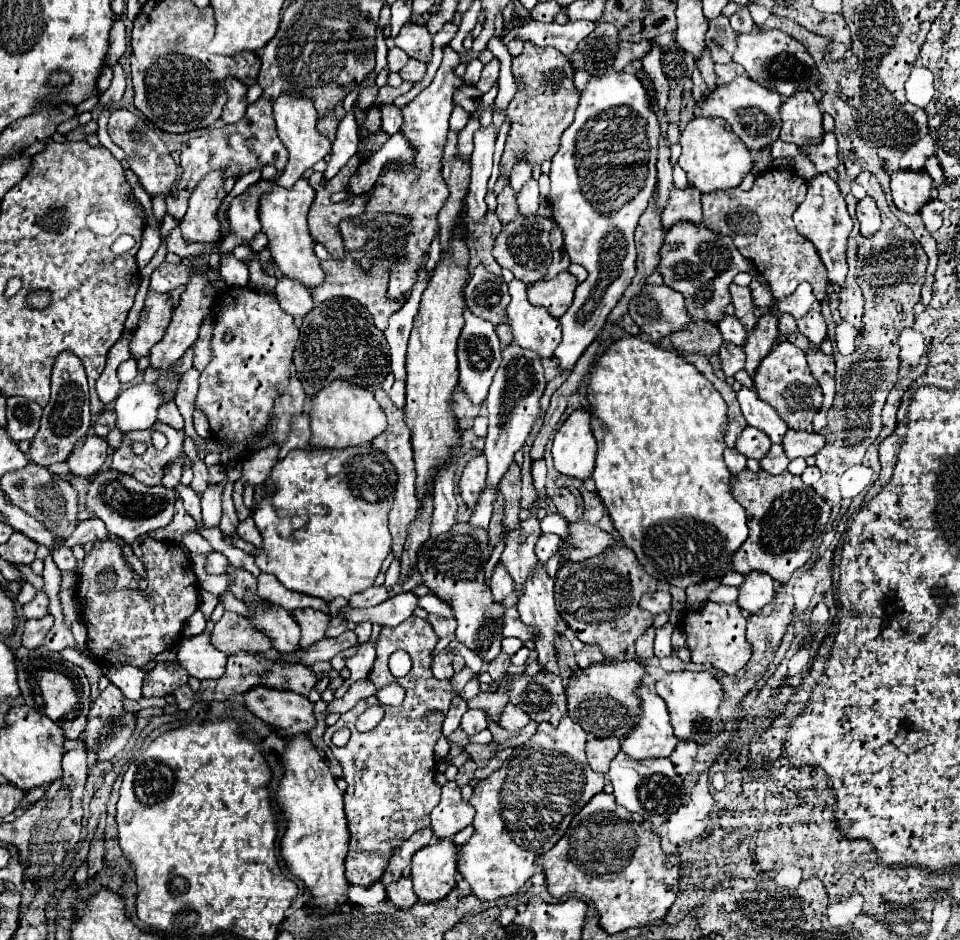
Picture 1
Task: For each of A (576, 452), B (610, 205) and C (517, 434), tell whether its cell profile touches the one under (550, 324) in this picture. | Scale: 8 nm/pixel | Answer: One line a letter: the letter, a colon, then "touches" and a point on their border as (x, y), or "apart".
A: apart
B: touches (561, 336)
C: touches (527, 349)

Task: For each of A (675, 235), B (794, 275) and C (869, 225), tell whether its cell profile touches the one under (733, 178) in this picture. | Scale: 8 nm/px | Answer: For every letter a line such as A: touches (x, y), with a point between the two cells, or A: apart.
A: apart
B: touches (720, 189)
C: apart

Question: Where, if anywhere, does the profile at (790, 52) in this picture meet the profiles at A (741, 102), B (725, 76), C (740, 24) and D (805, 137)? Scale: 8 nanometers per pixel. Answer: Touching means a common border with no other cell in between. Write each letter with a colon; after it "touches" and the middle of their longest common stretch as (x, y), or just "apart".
A: touches (763, 85)
B: touches (740, 65)
C: touches (747, 32)
D: touches (794, 93)

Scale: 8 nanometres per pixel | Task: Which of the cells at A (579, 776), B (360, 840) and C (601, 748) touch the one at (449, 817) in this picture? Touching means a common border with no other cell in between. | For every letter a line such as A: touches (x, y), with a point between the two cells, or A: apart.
A: touches (474, 811)
B: touches (435, 807)
C: apart

